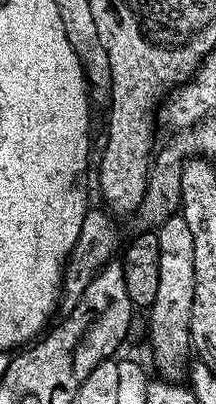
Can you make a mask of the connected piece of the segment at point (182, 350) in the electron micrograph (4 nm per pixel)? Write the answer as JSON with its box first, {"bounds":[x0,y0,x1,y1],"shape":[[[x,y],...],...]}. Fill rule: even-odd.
{"bounds":[149,214,193,382],"shape":[[[182,214],[169,217],[157,228],[157,250],[161,250],[161,262],[157,266],[157,298],[149,309],[151,315],[151,352],[155,355],[155,368],[164,380],[179,382],[189,368],[187,355],[192,355],[191,319],[193,318],[193,234]]]}

